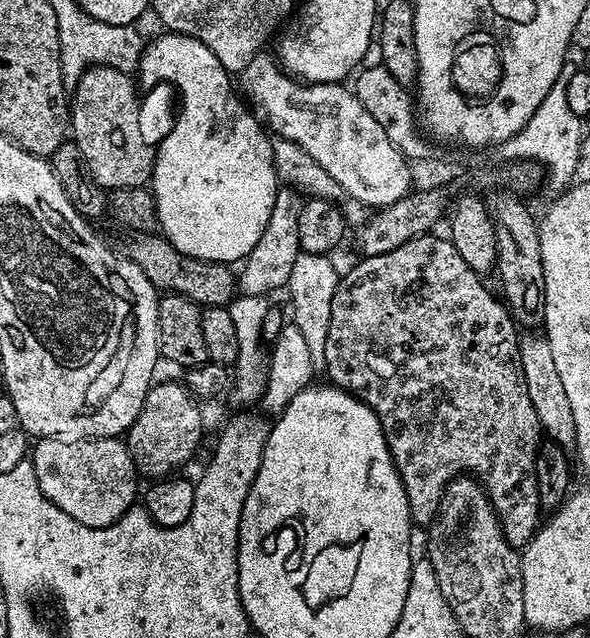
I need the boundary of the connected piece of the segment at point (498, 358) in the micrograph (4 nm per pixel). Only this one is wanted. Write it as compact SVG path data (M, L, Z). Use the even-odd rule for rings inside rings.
M424 235L409 239L409 243L401 243L401 247L393 247L393 251L385 251L381 255L363 257L339 278L339 286L332 299L332 314L329 322L329 335L325 344L325 373L329 375L330 384L348 393L354 393L358 401L363 401L377 415L383 428L387 445L391 449L391 458L399 472L401 483L405 487L405 495L409 499L409 511L412 522L416 526L430 526L439 510L439 501L443 497L445 487L455 477L470 475L483 486L491 505L499 517L505 539L517 551L522 550L535 538L535 531L541 524L541 506L537 495L537 475L535 460L541 444L541 430L537 411L533 411L533 402L529 399L529 387L525 383L525 371L521 367L521 351L519 350L520 330L511 315L511 310L498 296L494 297L483 286L484 278L474 273L457 255L457 247L446 236Z

